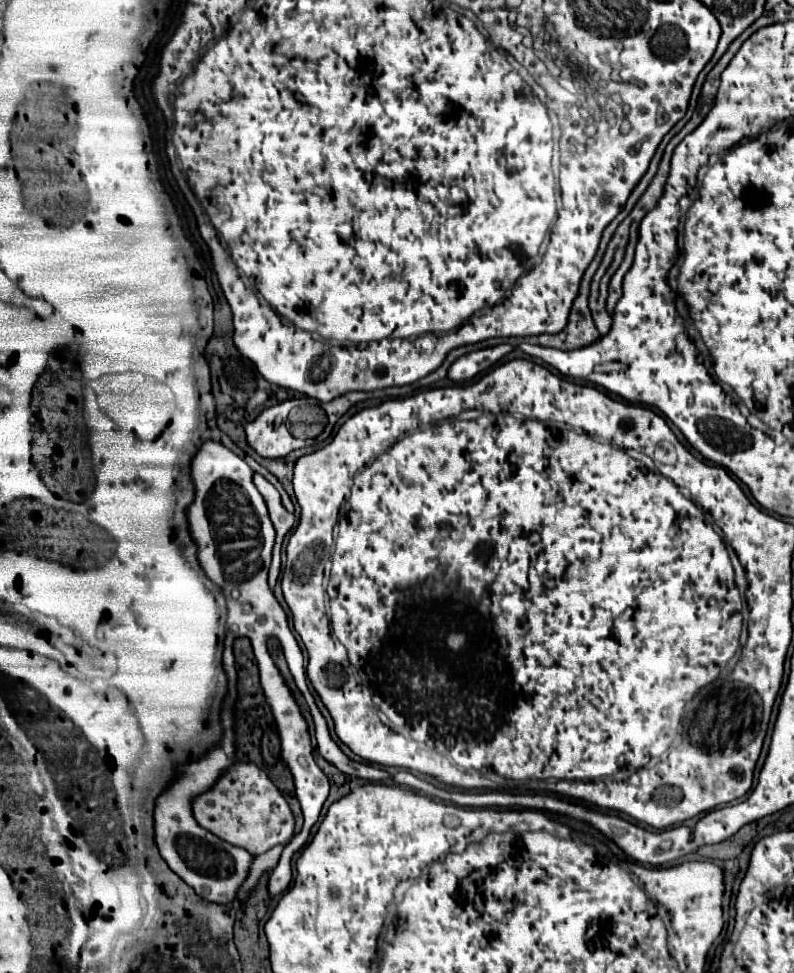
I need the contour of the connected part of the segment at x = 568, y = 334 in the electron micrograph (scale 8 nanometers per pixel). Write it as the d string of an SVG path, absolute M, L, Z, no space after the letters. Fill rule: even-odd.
M582 285L572 313L570 313L570 321L566 325L564 331L560 331L558 335L534 335L534 337L510 337L508 341L520 341L520 343L534 343L534 345L542 345L542 347L554 347L554 349L562 349L562 351L570 351L570 349L580 349L586 347L594 341L598 341L598 337L602 337L598 333L598 329L594 327L594 319L590 315L588 309L588 297L590 297L590 285Z

